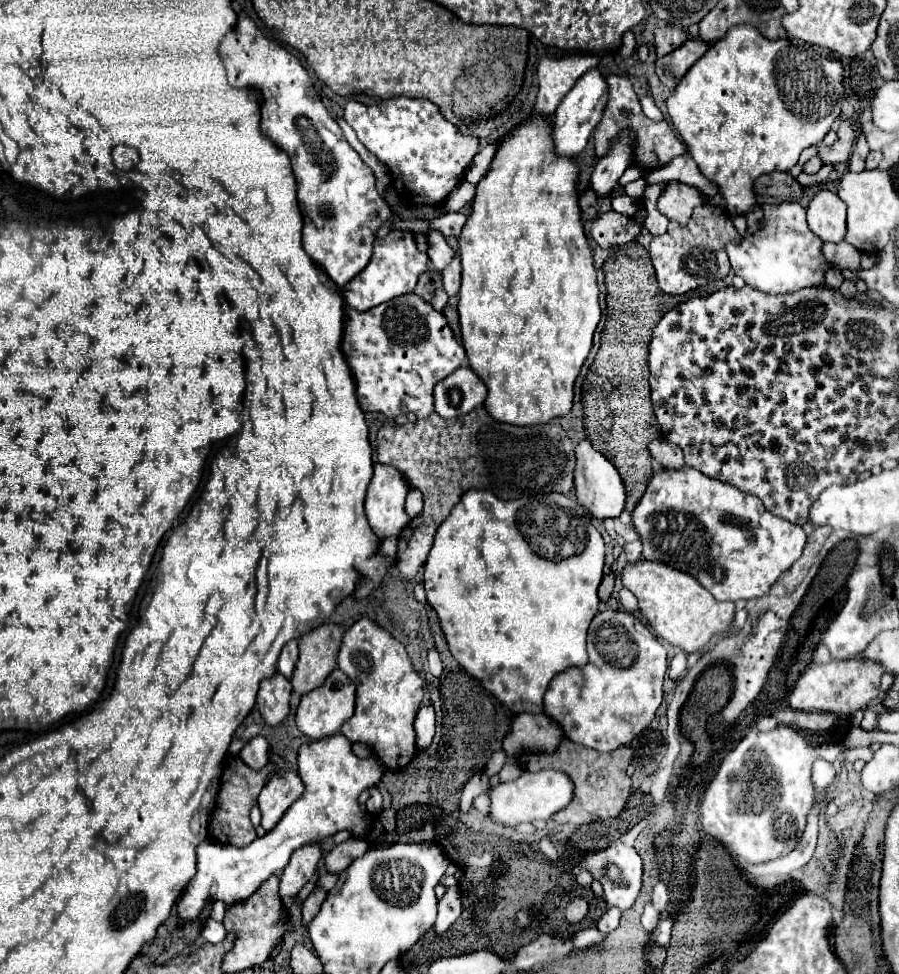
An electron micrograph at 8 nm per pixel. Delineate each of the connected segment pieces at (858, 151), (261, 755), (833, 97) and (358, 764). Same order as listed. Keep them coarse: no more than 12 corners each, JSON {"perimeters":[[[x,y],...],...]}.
{"perimeters":[[[860,113],[856,114],[856,127],[860,136],[849,160],[853,172],[865,169],[870,152],[861,129]],[[253,738],[239,752],[251,770],[267,766],[267,740]],[[733,26],[667,110],[729,212],[847,96],[839,60]],[[337,734],[305,742],[305,792],[245,848],[197,846],[179,918],[249,898],[305,844],[369,822],[357,796],[385,772]]]}

